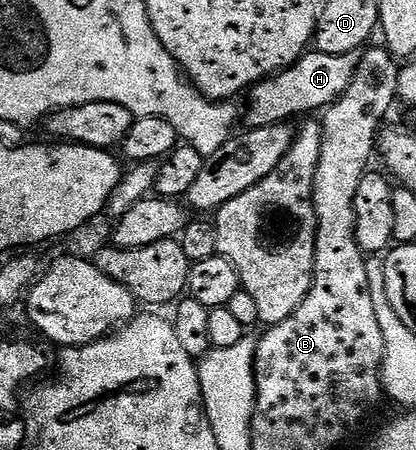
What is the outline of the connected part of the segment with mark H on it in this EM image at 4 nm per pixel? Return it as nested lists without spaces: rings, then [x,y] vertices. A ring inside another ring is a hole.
[[[306,51],[288,69],[270,75],[254,86],[249,94],[251,102],[247,110],[246,125],[251,128],[276,126],[297,113],[313,110],[319,112],[332,106],[350,86],[360,63],[361,54],[358,51],[343,54]]]

